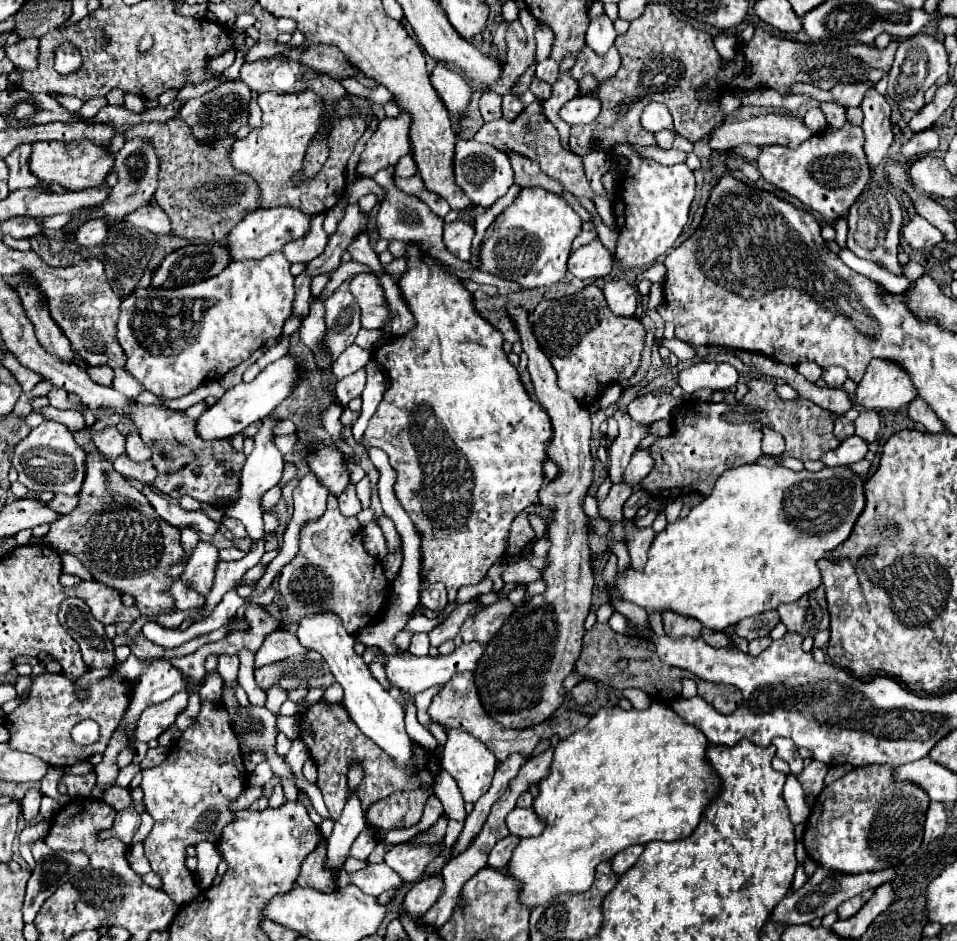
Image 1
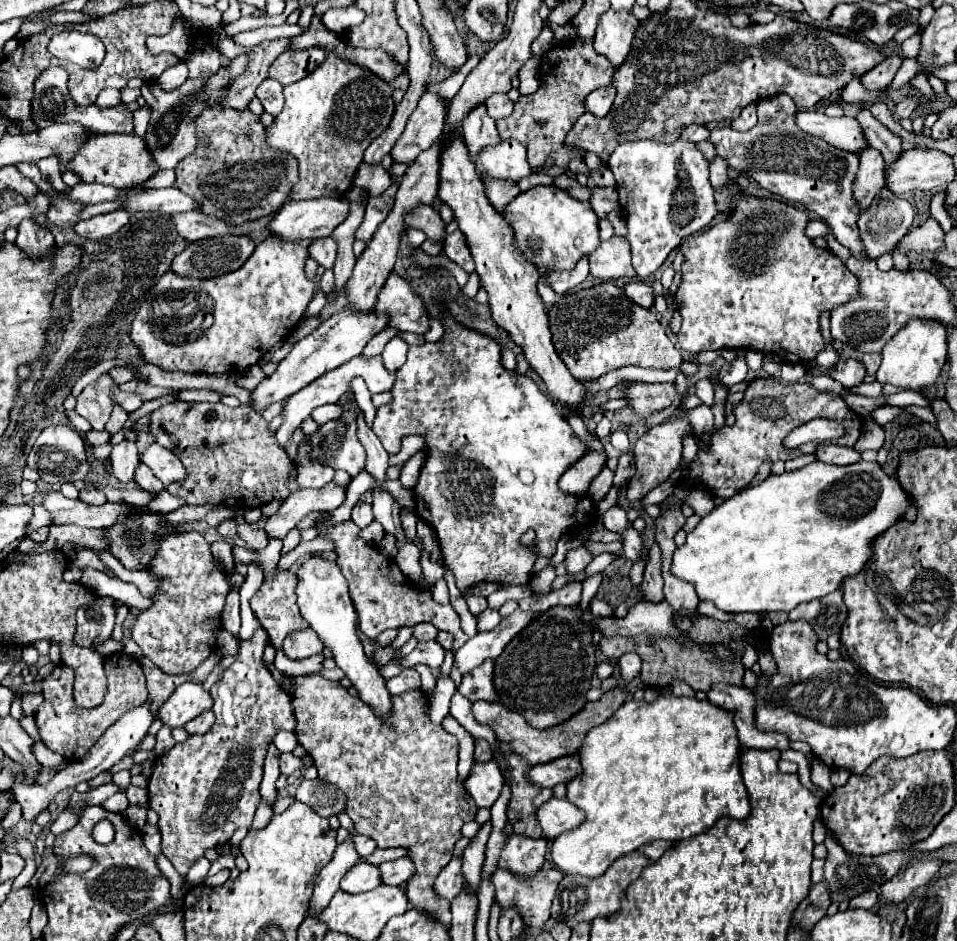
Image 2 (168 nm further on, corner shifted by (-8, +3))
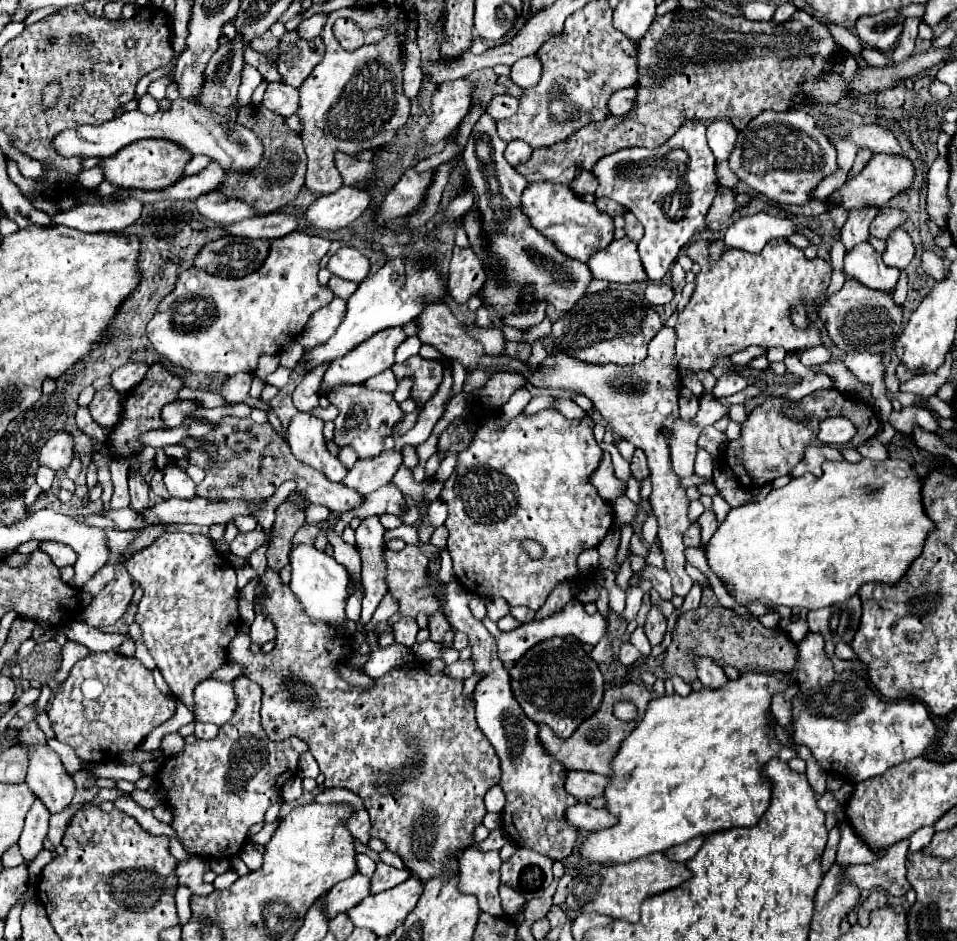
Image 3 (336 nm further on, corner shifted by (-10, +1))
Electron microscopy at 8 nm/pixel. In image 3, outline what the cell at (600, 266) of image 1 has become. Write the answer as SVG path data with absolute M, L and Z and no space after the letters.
M630 238L612 240L606 250L596 252L588 266L592 270L592 276L598 280L608 282L640 282L646 280L636 244Z

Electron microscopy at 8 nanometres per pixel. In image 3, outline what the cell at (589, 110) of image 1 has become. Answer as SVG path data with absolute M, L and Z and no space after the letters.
M624 88L624 90L618 90L616 94L612 94L612 98L608 100L608 110L612 116L622 116L626 114L632 104L636 100L636 88Z

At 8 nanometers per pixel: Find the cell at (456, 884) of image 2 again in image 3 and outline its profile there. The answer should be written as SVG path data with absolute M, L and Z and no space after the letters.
M474 846L466 848L460 858L458 890L478 898L478 906L486 914L502 914L498 880L502 858L498 852L480 852Z

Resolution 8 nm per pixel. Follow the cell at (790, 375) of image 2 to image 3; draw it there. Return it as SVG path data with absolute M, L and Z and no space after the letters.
M848 352L842 362L862 384L872 386L872 394L876 398L875 406L878 409L879 418L882 422L886 422L890 412L892 412L892 404L886 396L888 390L882 382L882 376L884 376L882 356L870 354L870 352Z

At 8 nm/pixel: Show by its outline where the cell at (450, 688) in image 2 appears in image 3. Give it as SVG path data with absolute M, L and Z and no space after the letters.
M458 660L458 662L450 664L450 666L446 666L444 674L450 676L450 678L454 678L454 680L464 680L464 678L472 676L472 670L474 668L472 668L470 660Z

